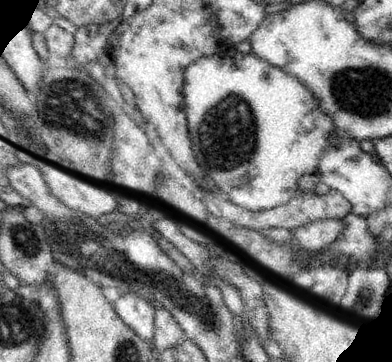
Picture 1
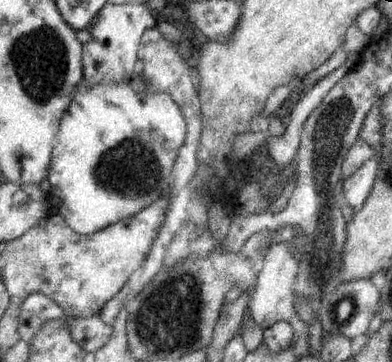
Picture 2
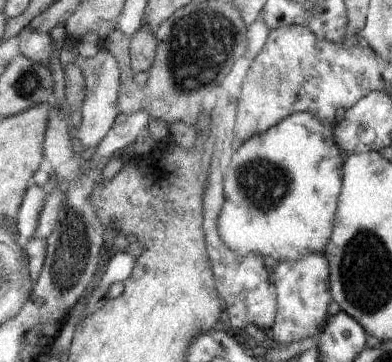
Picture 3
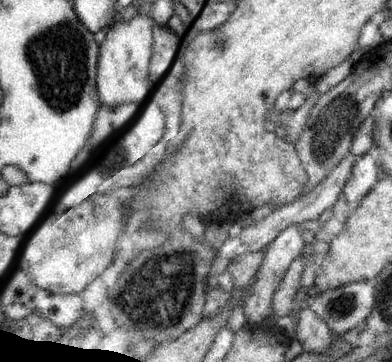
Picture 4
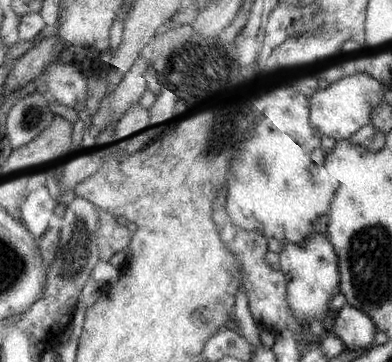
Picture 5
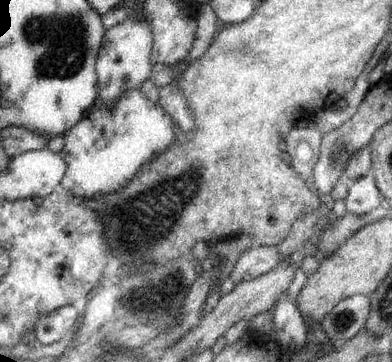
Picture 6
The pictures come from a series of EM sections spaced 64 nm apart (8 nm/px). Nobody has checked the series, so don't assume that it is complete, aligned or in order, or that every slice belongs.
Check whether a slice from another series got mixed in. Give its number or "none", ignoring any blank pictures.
none

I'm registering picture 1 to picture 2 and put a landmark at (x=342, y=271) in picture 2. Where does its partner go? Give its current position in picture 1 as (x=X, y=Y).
(x=64, y=263)

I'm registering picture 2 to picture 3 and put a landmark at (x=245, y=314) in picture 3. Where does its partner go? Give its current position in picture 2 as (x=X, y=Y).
(x=169, y=42)

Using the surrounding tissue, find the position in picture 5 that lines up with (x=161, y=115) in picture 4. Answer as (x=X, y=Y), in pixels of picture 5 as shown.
(x=231, y=225)

